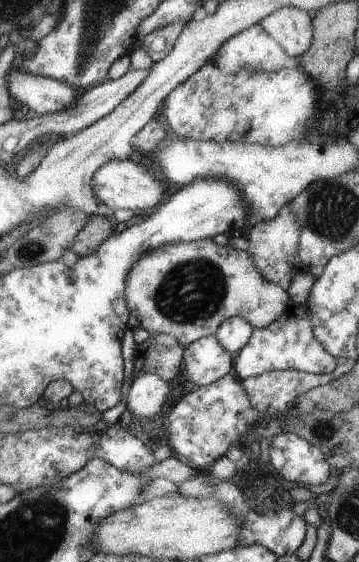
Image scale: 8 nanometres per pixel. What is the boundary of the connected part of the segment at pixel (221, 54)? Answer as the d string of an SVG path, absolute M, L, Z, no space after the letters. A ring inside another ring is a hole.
M253 25L225 41L211 62L226 75L234 75L241 69L275 72L297 64L297 59L290 57L261 25Z

